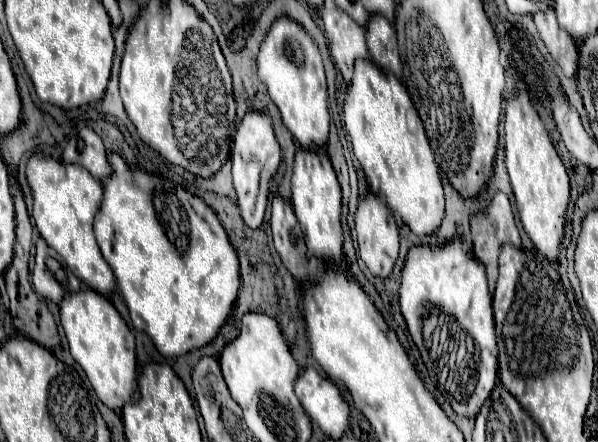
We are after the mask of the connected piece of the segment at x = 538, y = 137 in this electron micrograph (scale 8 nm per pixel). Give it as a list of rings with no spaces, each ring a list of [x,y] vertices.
[[[512,96],[506,100],[504,106],[504,124],[506,124],[506,168],[508,176],[512,182],[512,190],[516,196],[516,206],[520,212],[520,220],[524,224],[526,234],[534,242],[536,250],[544,254],[548,260],[554,260],[558,256],[560,240],[564,234],[564,214],[568,208],[568,198],[570,198],[570,186],[568,186],[568,174],[566,168],[548,136],[548,130],[544,122],[540,120],[536,108],[532,106],[532,100],[524,100],[522,96]]]

